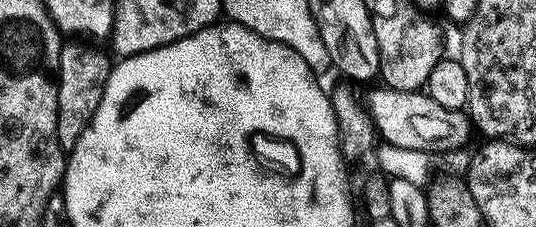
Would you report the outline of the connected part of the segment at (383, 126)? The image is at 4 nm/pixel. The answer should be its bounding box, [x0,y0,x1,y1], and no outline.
[368,86,472,153]

